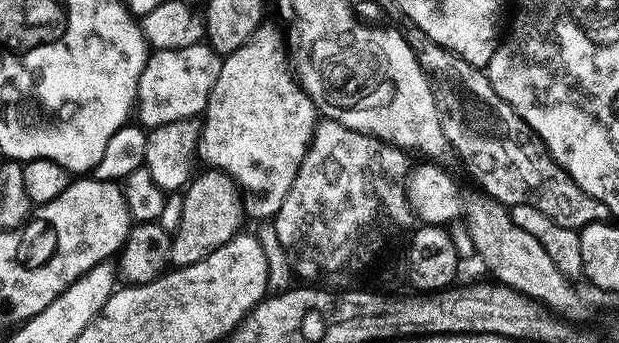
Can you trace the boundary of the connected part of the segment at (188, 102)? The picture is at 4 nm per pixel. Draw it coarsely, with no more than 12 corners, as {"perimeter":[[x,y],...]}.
{"perimeter":[[207,42],[152,51],[135,118],[203,116],[222,56]]}

